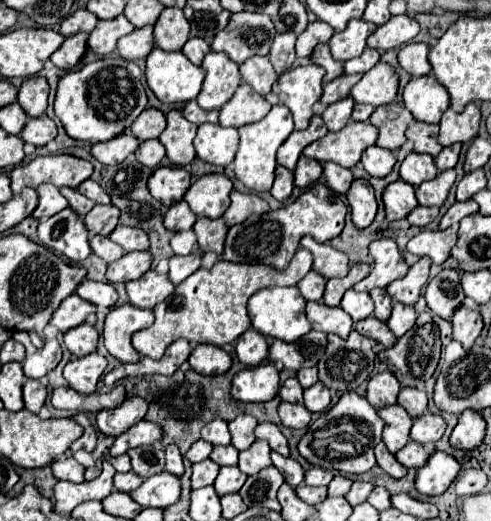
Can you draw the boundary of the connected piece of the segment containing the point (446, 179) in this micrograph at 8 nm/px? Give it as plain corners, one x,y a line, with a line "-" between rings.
455,169
439,171
435,179
425,181
417,187
417,201
419,205
437,205
441,207
449,195
451,185
455,183

